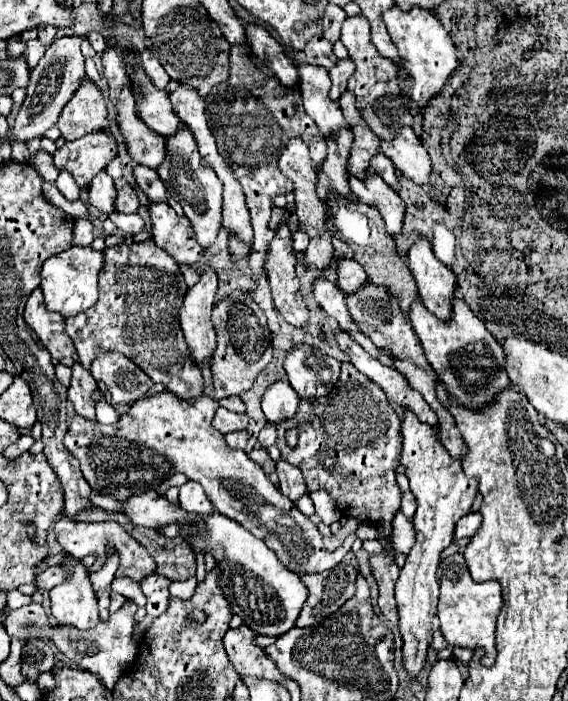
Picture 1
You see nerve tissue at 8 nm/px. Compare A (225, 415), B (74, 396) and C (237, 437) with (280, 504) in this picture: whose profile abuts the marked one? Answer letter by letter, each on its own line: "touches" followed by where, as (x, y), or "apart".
A: touches (212, 423)
B: touches (85, 417)
C: touches (231, 446)

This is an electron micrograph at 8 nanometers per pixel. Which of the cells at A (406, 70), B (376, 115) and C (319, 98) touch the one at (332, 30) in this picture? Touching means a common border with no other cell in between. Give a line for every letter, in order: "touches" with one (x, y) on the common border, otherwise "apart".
A: apart
B: touches (341, 26)
C: apart

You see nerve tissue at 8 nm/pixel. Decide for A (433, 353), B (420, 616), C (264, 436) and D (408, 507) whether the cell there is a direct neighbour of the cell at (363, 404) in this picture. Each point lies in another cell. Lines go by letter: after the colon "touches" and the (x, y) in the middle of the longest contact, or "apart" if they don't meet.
A: apart
B: touches (395, 596)
C: touches (276, 432)
D: touches (400, 500)

